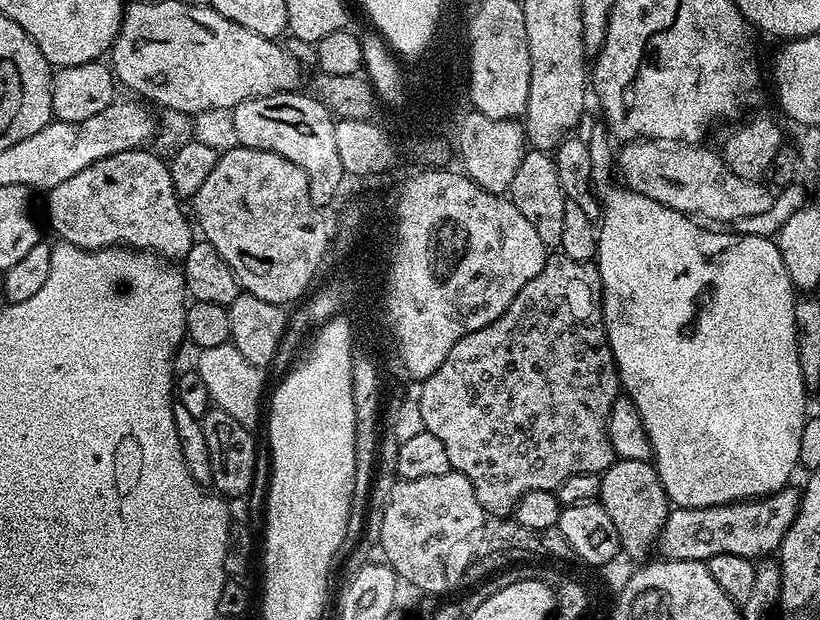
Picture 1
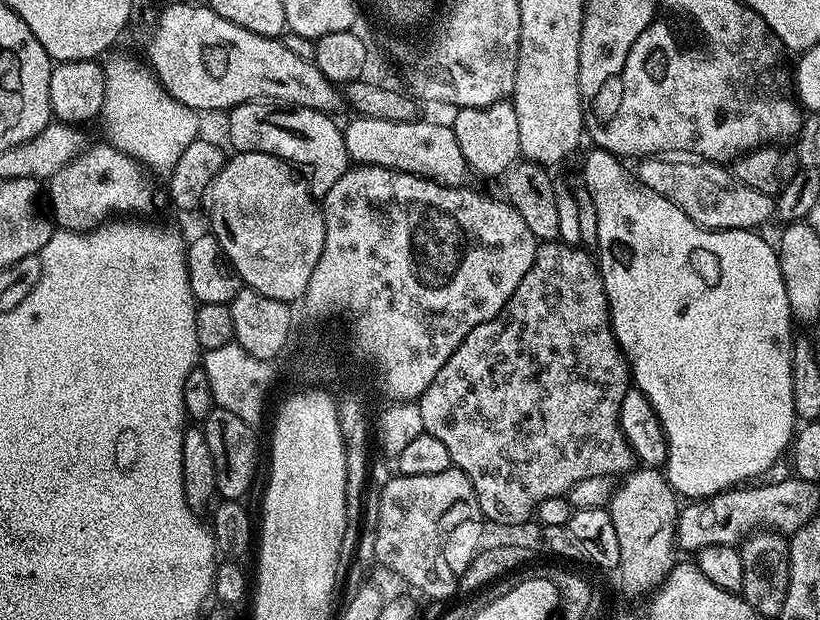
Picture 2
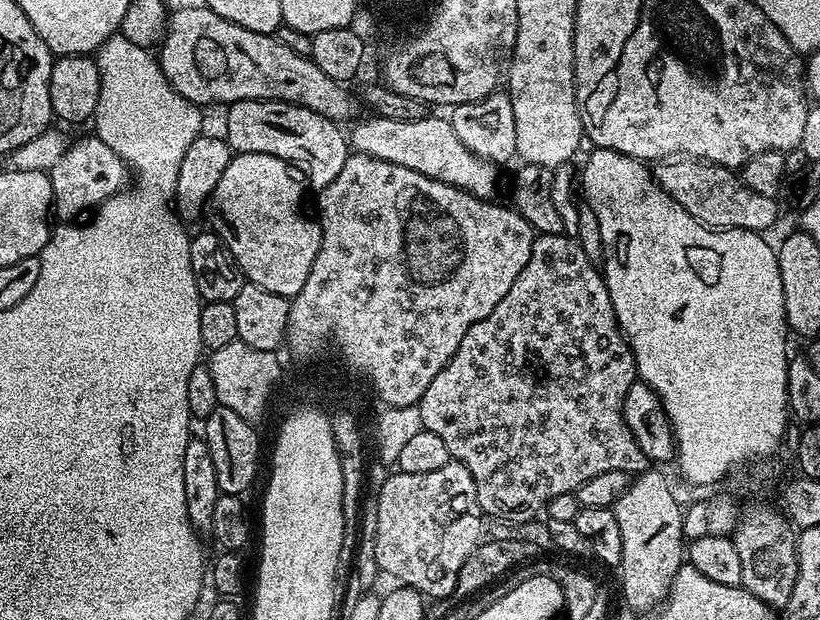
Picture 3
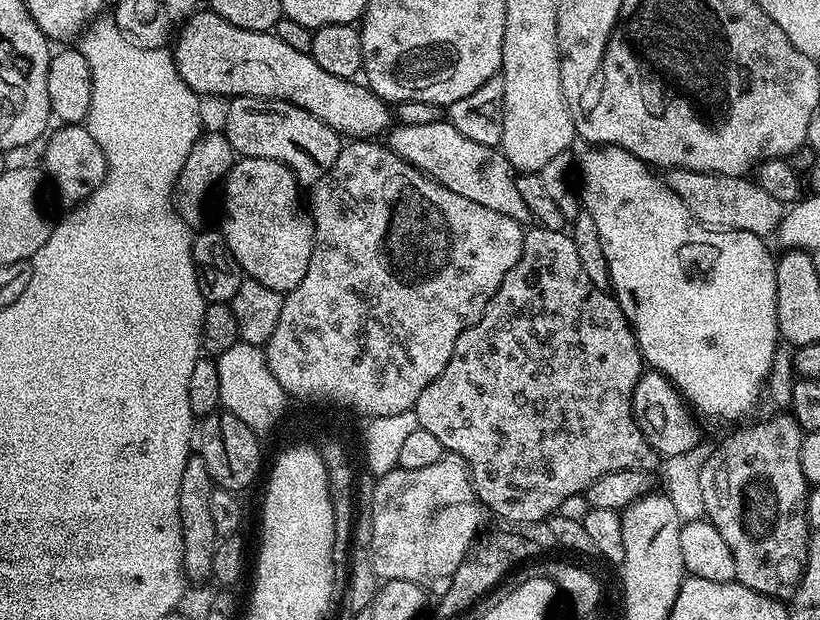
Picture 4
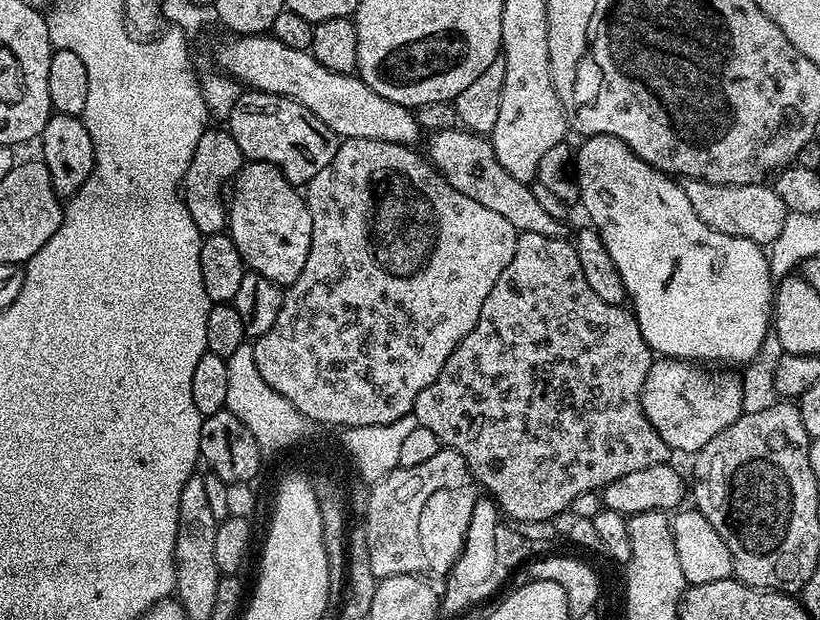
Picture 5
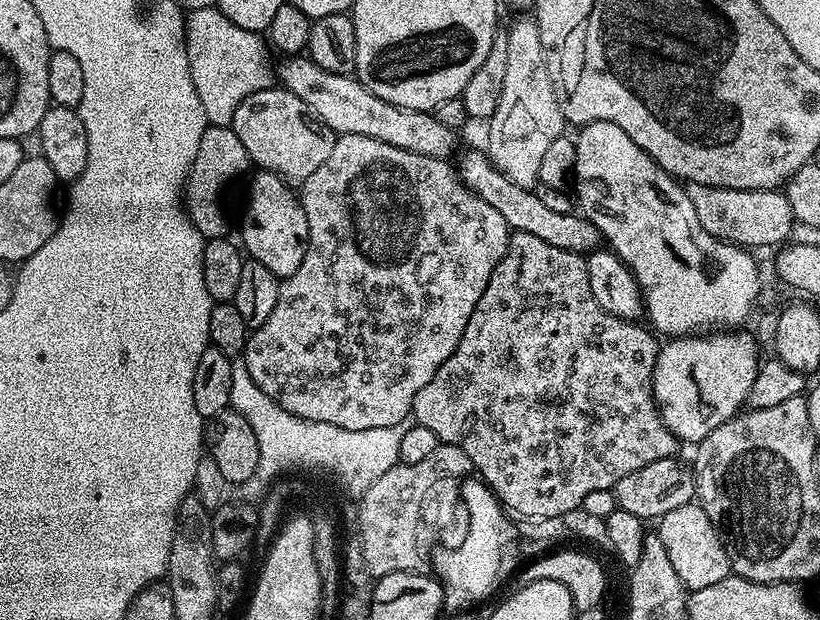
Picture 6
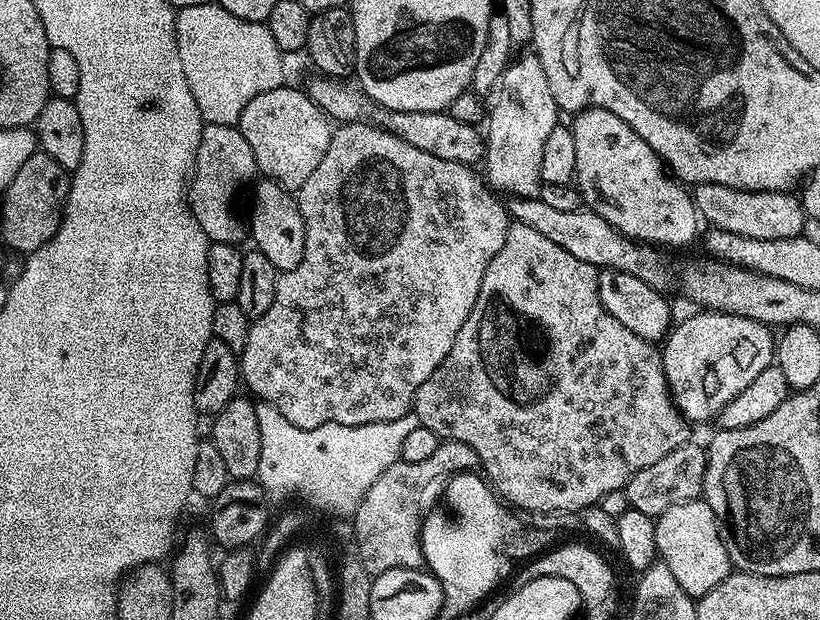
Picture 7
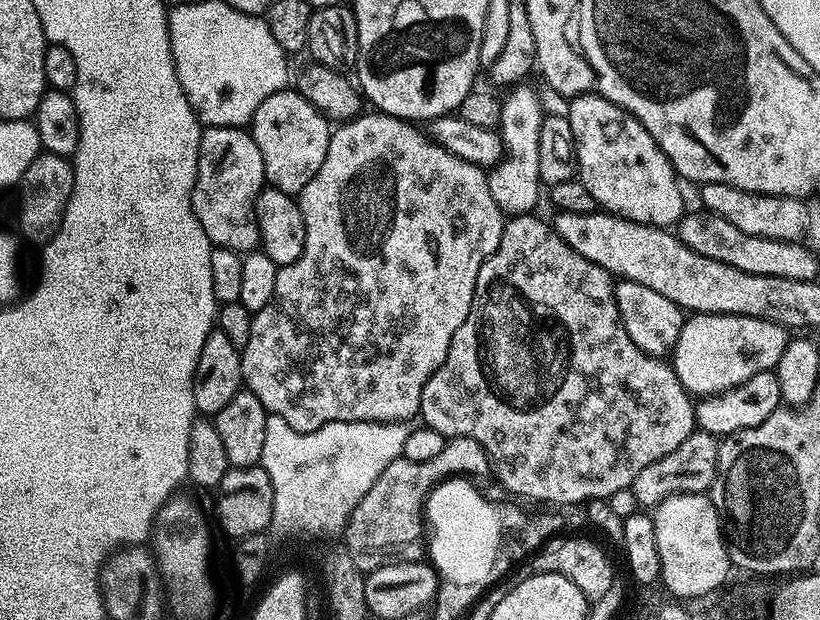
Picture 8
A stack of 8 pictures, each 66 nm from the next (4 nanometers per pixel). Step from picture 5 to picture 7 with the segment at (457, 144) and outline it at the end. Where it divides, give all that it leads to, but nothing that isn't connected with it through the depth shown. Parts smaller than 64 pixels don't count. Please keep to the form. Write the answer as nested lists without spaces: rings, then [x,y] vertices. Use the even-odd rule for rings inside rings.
[[[527,196],[509,199],[506,207],[509,217],[515,223],[531,226],[532,229],[538,230],[538,234],[550,238],[550,242],[562,246],[562,250],[574,254],[574,258],[582,258],[582,262],[590,262],[596,265],[597,269],[622,270],[626,274],[642,278],[642,282],[646,282],[651,288],[661,290],[667,289],[667,284],[672,280],[672,272],[668,269],[667,262],[656,253],[659,251],[635,240],[629,240],[594,211],[585,210],[583,207],[574,210],[554,210],[547,202]]]

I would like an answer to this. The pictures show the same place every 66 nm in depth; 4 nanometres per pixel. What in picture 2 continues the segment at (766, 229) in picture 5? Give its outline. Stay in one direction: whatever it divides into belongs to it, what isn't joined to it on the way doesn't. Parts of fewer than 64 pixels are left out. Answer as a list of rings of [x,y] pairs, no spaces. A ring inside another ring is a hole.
[[[653,154],[645,156],[634,168],[636,179],[641,180],[654,194],[662,194],[662,198],[670,198],[682,214],[702,228],[723,230],[725,228],[759,229],[773,219],[776,201],[762,190],[754,190],[754,186],[746,186],[738,182],[738,178],[723,163],[703,158],[693,158],[688,154]]]

